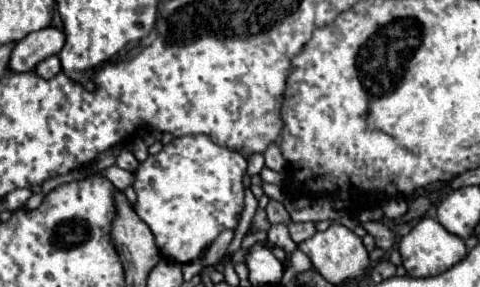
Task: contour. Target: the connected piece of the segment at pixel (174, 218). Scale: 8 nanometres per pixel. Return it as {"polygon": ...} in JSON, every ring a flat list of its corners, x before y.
{"polygon":[[185,135,167,143,157,155,149,155,135,173,135,193,137,205,133,207,137,215,149,225,161,255,175,263,189,263,199,257,201,249,211,245,223,229,235,229,239,215,243,211,243,175,247,169,247,159,235,151,223,149,211,141,207,135]]}

